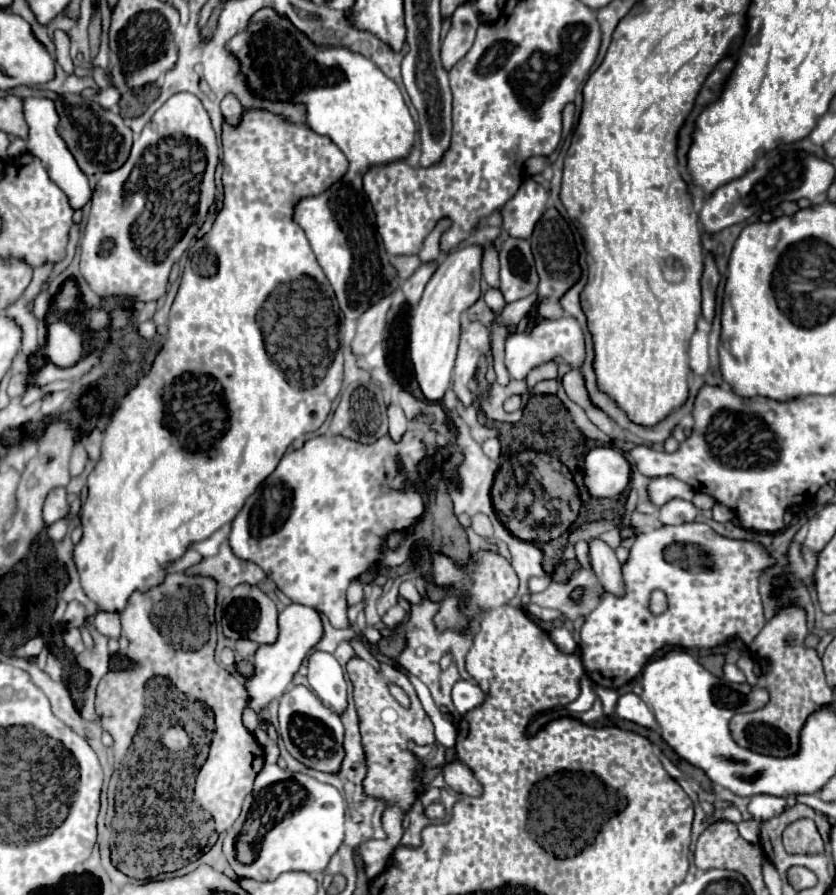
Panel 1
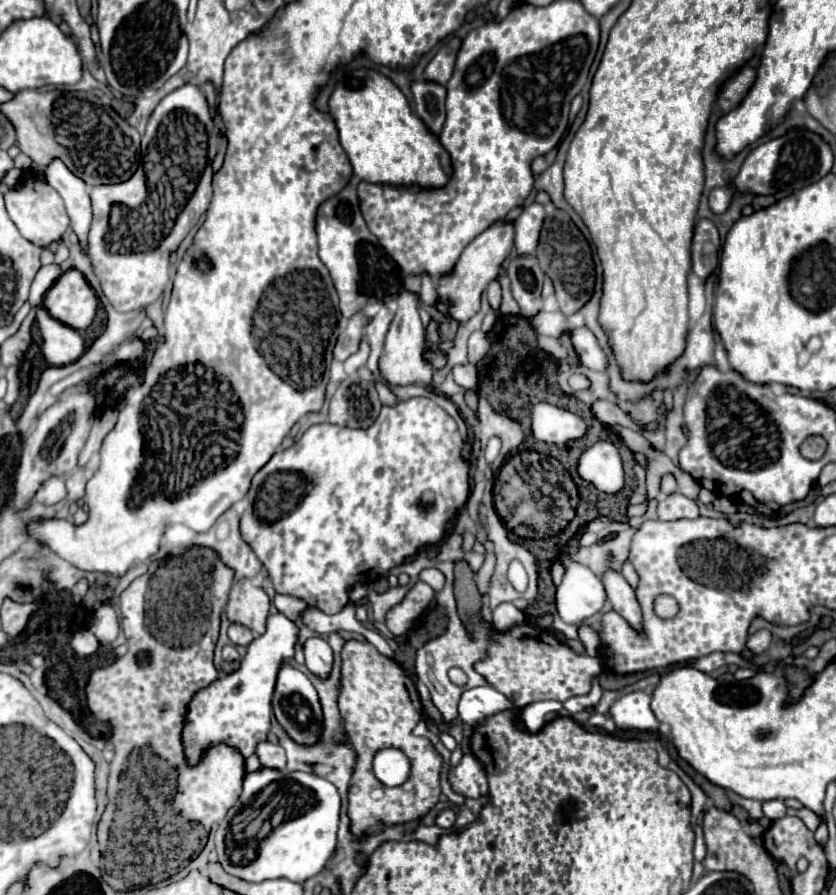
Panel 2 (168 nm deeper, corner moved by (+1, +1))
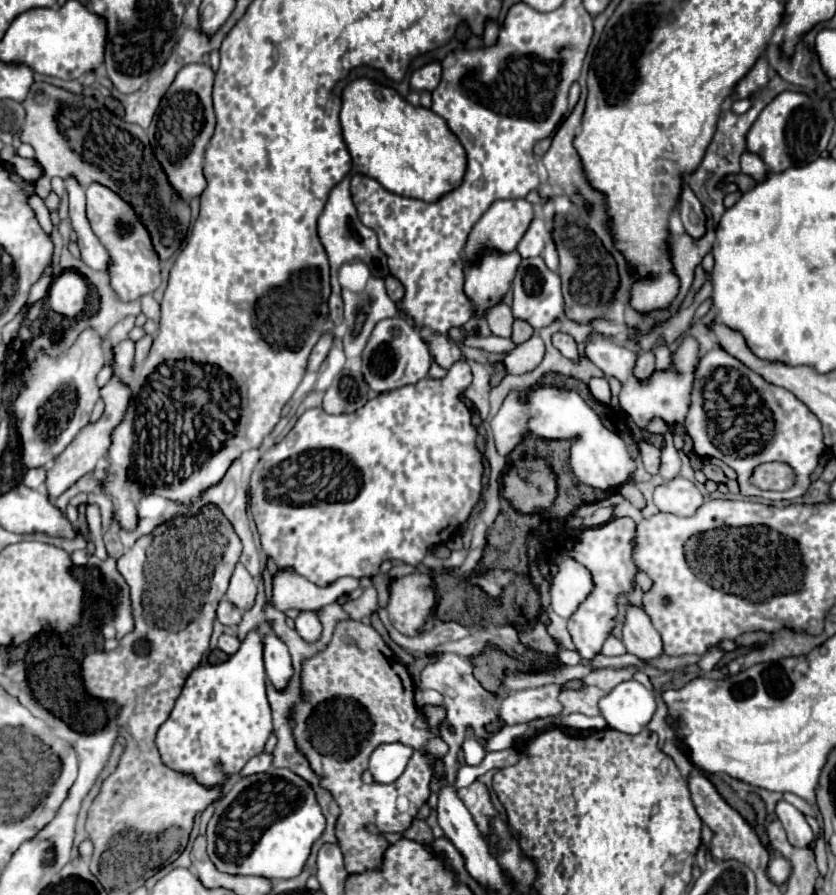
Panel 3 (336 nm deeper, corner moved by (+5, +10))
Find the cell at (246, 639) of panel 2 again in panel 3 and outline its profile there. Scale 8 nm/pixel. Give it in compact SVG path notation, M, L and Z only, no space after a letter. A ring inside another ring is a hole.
M222 599L218 605L218 611L216 611L216 619L224 625L238 625L242 619L242 611L236 605L232 605L230 601Z

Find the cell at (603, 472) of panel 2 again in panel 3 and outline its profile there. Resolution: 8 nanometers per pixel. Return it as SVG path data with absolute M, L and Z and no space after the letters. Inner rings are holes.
M532 387L526 395L510 391L504 399L500 413L490 421L490 431L496 443L496 451L508 457L526 433L534 433L540 439L562 440L576 438L570 447L570 467L580 483L594 489L612 489L634 479L636 461L630 457L626 443L614 431L602 425L600 417L586 405L576 391L562 391L558 387Z

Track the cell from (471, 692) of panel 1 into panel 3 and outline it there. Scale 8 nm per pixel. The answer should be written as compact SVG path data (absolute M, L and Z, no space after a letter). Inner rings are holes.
M544 685L536 689L524 689L508 693L500 699L498 715L506 725L530 723L534 719L546 719L562 713L562 703L558 701L558 693L562 685Z

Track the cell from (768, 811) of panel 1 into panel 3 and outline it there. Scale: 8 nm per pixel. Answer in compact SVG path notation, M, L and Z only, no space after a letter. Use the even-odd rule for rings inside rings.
M780 801L776 805L776 815L782 821L782 825L784 825L786 833L788 833L788 841L794 847L808 847L812 843L814 833L810 829L806 817L796 807L792 807L786 801Z

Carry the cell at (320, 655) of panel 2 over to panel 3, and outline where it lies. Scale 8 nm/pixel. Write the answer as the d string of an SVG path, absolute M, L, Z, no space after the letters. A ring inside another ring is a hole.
M300 611L300 615L296 617L296 631L304 641L316 641L322 633L322 625L316 611Z

